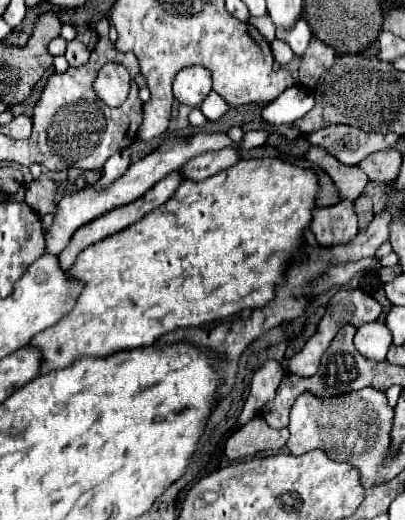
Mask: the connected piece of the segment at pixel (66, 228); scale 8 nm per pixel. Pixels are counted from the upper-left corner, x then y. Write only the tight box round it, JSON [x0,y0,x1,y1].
[44,130,268,256]

